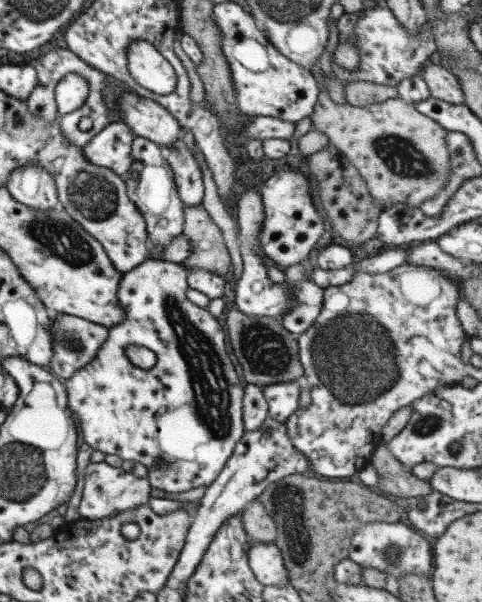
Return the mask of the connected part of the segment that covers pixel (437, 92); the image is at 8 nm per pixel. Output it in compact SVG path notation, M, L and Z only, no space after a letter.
M427 63L421 69L419 75L427 83L431 99L439 99L443 103L455 105L455 109L465 107L465 97L463 97L463 91L461 91L461 83L451 71L445 71L441 65L435 67L435 65Z

